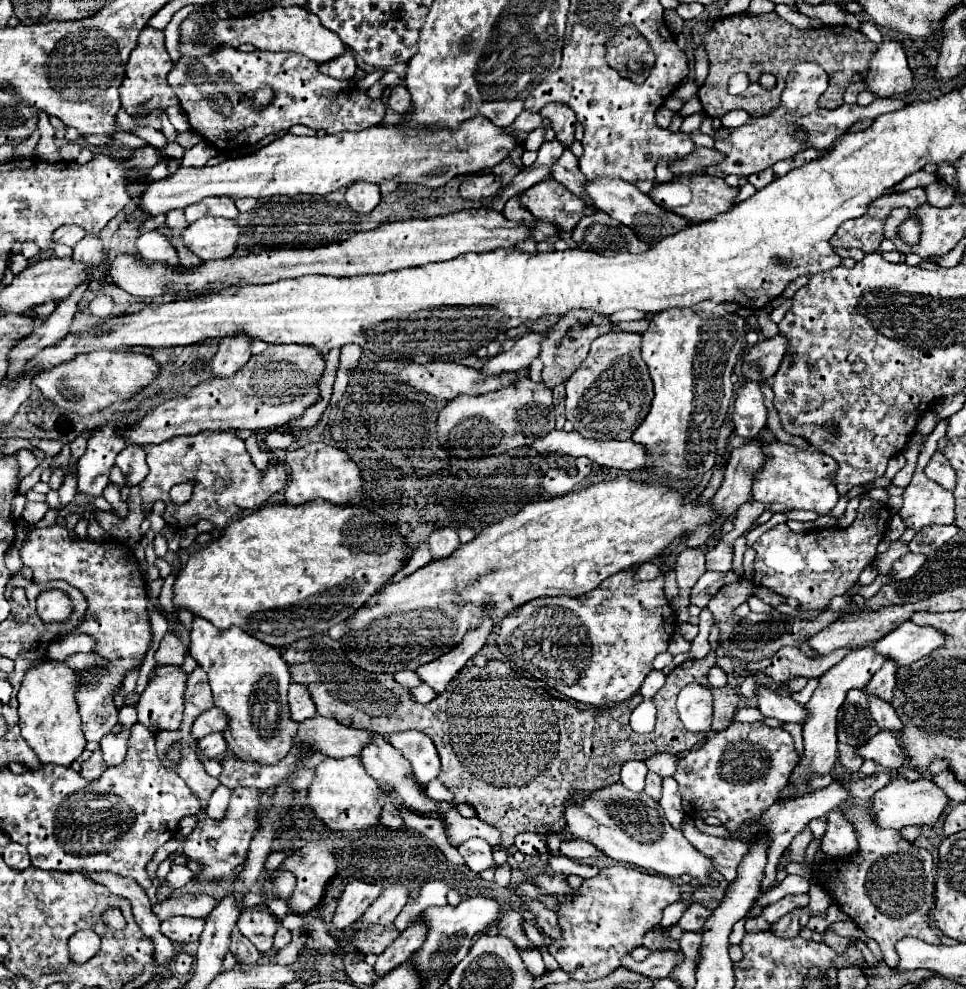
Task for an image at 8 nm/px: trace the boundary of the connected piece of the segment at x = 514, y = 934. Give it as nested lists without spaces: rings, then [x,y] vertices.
[[[505,910],[503,914],[501,914],[501,924],[499,924],[499,928],[501,928],[501,936],[507,936],[507,938],[511,938],[513,942],[515,942],[515,946],[519,946],[519,948],[531,948],[529,946],[529,938],[525,936],[525,932],[521,930],[521,916],[515,912],[515,910]]]

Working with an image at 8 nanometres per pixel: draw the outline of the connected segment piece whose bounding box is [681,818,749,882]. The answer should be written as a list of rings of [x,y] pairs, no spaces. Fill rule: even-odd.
[[[691,818],[683,820],[681,830],[687,836],[687,840],[695,844],[699,852],[705,852],[707,856],[711,856],[711,860],[715,860],[715,870],[721,872],[721,876],[727,882],[733,882],[737,878],[737,866],[743,860],[743,856],[749,852],[749,846],[745,842],[735,842],[729,838],[725,840],[725,838],[703,834],[693,826]]]

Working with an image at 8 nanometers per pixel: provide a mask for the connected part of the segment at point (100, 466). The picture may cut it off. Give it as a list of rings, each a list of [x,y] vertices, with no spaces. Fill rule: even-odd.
[[[107,424],[89,436],[87,450],[77,462],[77,492],[93,498],[103,494],[109,484],[109,470],[115,464],[115,456],[125,448],[121,436],[123,428],[123,424]]]

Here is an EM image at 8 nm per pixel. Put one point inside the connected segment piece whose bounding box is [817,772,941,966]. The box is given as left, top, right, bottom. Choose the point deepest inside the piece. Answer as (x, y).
(886, 887)

